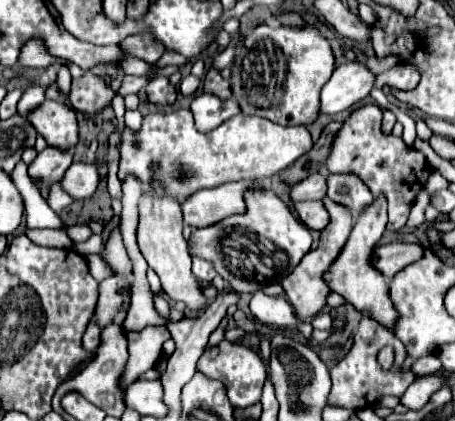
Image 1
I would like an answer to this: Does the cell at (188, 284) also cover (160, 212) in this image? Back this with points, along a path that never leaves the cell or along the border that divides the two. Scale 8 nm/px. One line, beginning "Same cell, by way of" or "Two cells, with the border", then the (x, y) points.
Same cell, by way of (172, 247)

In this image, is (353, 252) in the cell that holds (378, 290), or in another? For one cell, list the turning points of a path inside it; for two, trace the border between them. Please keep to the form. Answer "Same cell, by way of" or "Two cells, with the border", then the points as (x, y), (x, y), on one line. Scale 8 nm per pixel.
Same cell, by way of (352, 278)

